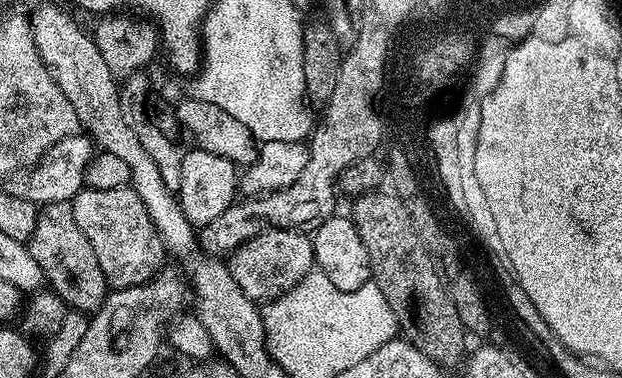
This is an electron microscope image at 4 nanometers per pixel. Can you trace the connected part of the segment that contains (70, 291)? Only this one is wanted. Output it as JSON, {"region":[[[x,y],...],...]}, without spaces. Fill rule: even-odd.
{"region":[[[69,201],[43,205],[38,211],[38,222],[32,231],[28,248],[32,259],[40,263],[42,274],[46,276],[46,285],[71,310],[83,315],[97,313],[106,299],[108,286],[104,279],[104,271],[100,271],[100,263],[96,263],[96,251],[92,251],[92,243],[76,227],[74,207]]]}

